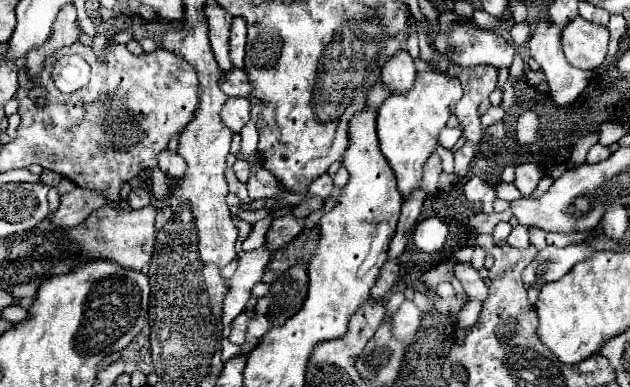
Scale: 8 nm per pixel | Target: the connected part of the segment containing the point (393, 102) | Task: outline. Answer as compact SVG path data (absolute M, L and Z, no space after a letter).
M428 69L416 75L412 89L404 95L390 95L378 109L378 139L384 157L396 173L398 189L404 197L422 181L422 167L438 145L438 133L450 117L450 103L462 97L460 81L448 71Z

